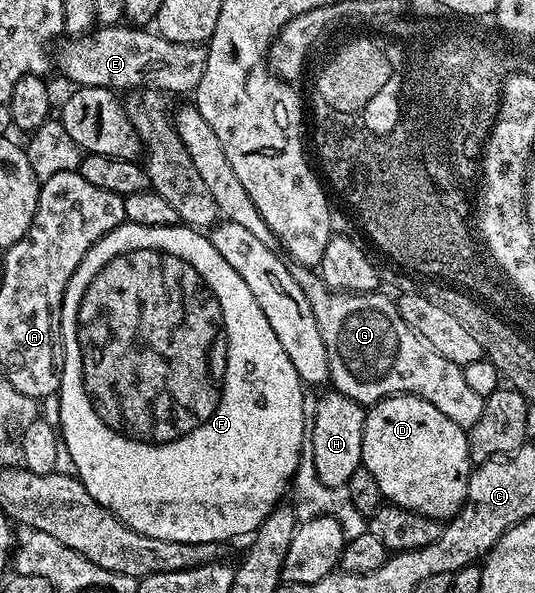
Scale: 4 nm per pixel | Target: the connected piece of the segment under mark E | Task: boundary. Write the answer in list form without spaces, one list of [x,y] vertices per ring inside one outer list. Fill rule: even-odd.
[[[124,23],[98,27],[93,33],[79,36],[76,43],[78,49],[66,49],[57,56],[56,67],[72,85],[79,87],[111,91],[155,89],[168,95],[191,94],[206,71],[208,49],[205,44],[164,38],[159,32],[144,27]]]

